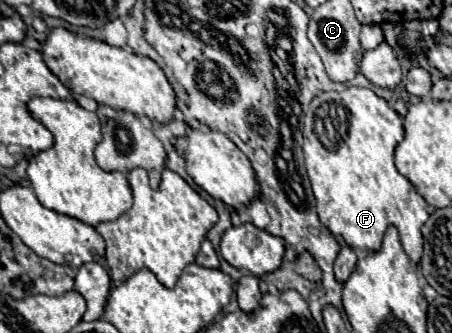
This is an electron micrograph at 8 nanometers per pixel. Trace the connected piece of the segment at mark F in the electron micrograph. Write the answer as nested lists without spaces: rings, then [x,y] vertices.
[[[344,88],[342,92],[320,92],[310,102],[310,108],[304,118],[304,158],[308,176],[314,188],[314,196],[318,202],[318,216],[328,226],[328,230],[336,236],[340,234],[344,242],[352,248],[364,250],[380,250],[382,236],[390,224],[394,224],[400,232],[402,246],[406,254],[418,262],[422,256],[422,234],[420,228],[428,220],[426,202],[418,194],[416,186],[408,178],[404,178],[394,166],[394,148],[404,138],[402,118],[398,112],[380,98],[370,88]]]

